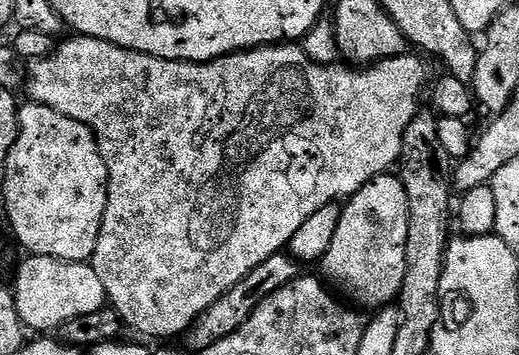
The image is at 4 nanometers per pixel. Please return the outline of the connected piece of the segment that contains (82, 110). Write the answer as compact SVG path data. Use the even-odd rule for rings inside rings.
M77 34L72 38L74 40L62 39L60 43L56 45L51 55L42 60L32 61L32 63L28 65L28 75L30 72L33 77L31 77L30 80L28 77L28 79L24 81L23 88L24 91L29 91L28 99L32 101L32 103L51 106L51 110L59 110L59 114L63 114L67 118L71 118L75 122L79 122L83 126L90 128L97 138L97 145L103 154L103 162L109 171L109 183L116 187L118 184L118 186L121 187L121 192L113 190L109 193L109 201L107 202L107 210L105 211L103 226L99 234L99 242L95 246L95 254L93 255L91 263L95 274L99 274L99 282L103 282L103 290L105 291L108 303L120 314L122 321L124 321L128 327L130 324L135 331L142 332L145 336L177 336L180 332L188 333L193 321L198 320L201 314L206 312L219 298L223 298L223 294L227 294L227 290L231 290L231 286L235 286L235 282L247 278L247 274L251 274L251 270L255 270L255 266L267 262L267 258L271 258L279 251L288 249L291 238L297 233L299 226L303 226L303 222L307 222L307 218L311 218L311 214L315 214L315 210L323 210L323 206L327 206L328 204L344 202L348 200L349 197L354 196L367 182L371 182L377 176L386 175L386 173L392 169L389 167L391 167L392 164L394 167L394 165L400 161L403 134L407 130L407 126L417 117L419 111L417 99L420 98L421 91L425 88L424 62L426 63L426 61L417 54L394 56L393 59L380 60L377 63L370 64L364 70L354 70L349 66L341 68L342 65L340 63L324 65L311 62L311 58L307 58L305 51L293 42L266 44L263 48L247 48L244 52L233 52L229 56L221 56L217 60L198 62L196 60L164 60L163 58L155 58L149 55L148 52L131 52L128 48L120 48L118 44L109 44L105 40L96 40L94 36Z

